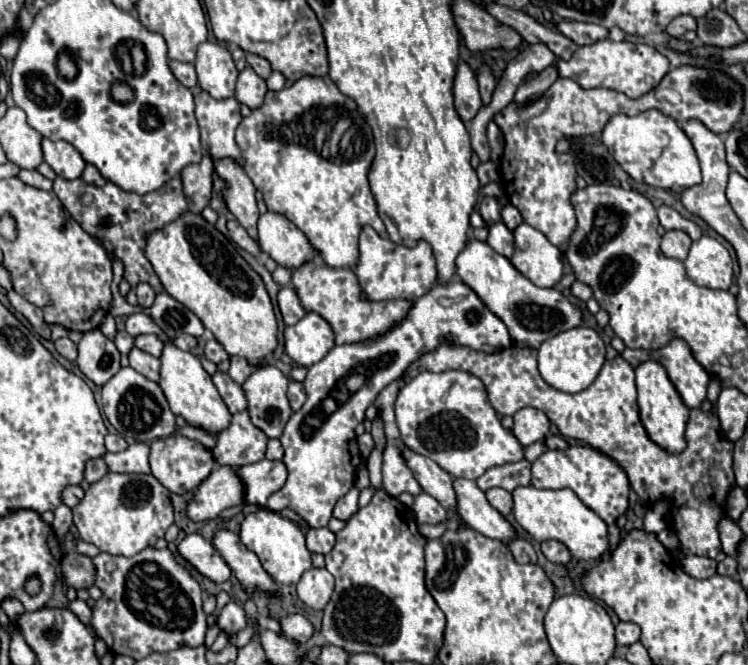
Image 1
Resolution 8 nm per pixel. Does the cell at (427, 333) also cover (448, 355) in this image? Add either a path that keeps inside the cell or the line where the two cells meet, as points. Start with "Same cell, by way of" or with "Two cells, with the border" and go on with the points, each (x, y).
Two cells, with the border (407, 369), (424, 354), (433, 352), (438, 346), (445, 343), (465, 346), (472, 348), (472, 350), (488, 353)

